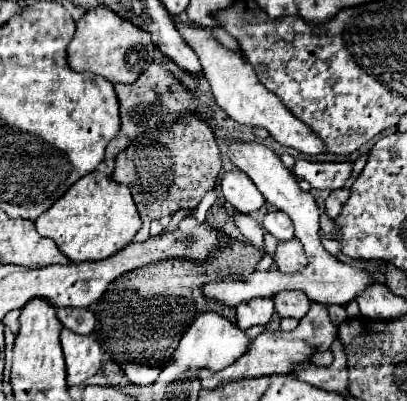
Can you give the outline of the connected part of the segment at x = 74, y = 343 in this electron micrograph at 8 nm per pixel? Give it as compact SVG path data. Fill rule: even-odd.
M69 329L61 331L61 345L63 345L63 355L65 355L65 365L67 365L67 385L79 385L93 377L103 361L103 351L99 343L87 335L77 335L71 333Z

